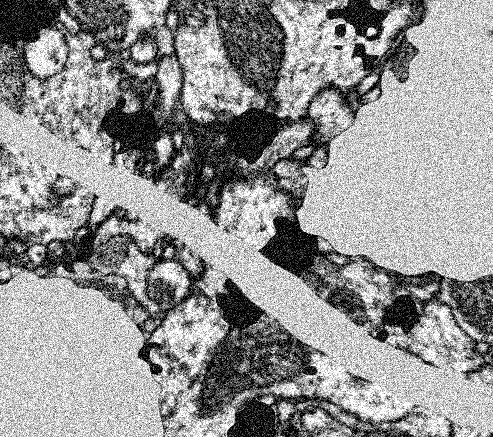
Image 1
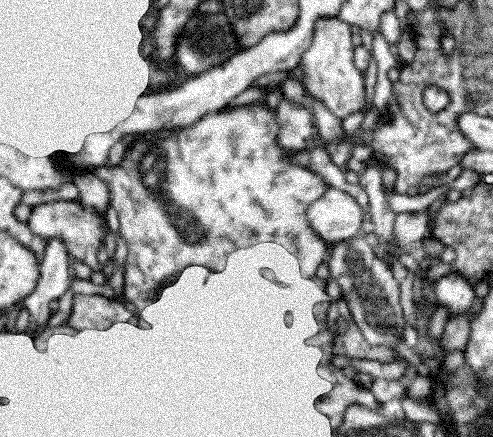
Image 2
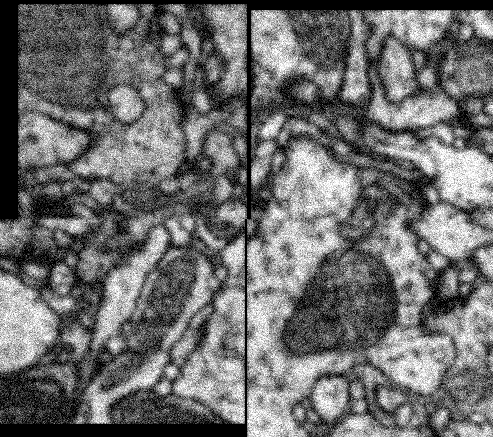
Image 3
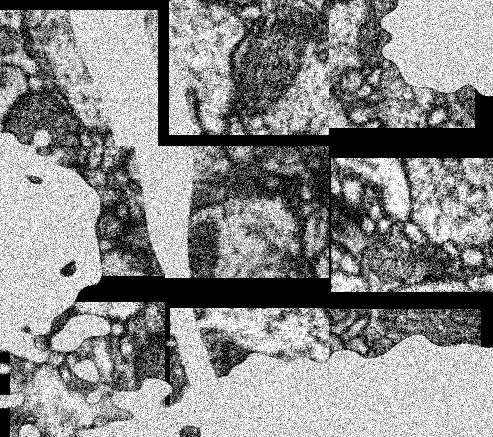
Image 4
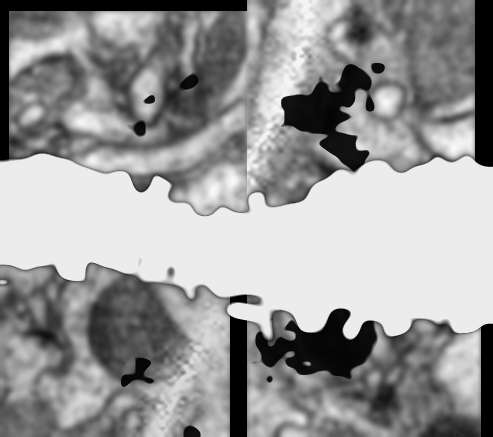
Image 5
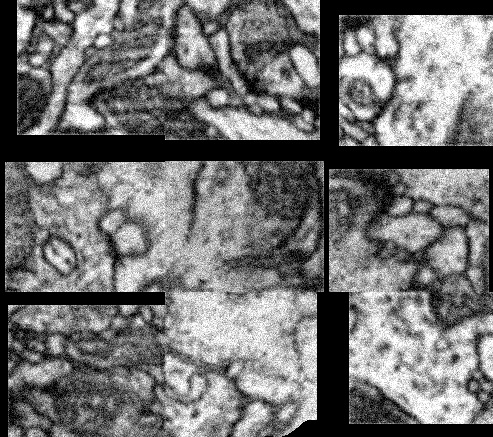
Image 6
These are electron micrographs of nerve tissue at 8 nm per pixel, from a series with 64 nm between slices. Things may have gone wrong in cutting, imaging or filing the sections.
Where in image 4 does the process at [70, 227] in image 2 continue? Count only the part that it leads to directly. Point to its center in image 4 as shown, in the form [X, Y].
[122, 269]

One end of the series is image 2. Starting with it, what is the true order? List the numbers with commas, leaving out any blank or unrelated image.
2, 5, 3, 6, 4, 1

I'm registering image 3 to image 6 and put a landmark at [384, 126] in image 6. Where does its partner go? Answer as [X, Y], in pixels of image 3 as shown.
[236, 258]

